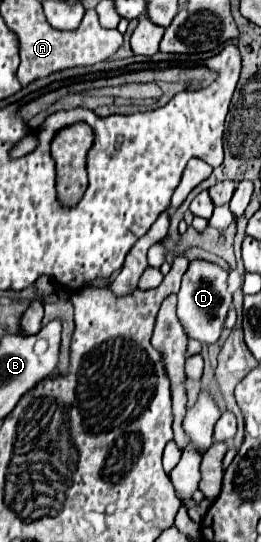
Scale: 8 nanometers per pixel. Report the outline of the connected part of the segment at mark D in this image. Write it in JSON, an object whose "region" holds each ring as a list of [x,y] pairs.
{"region":[[[192,260],[178,292],[178,318],[190,338],[196,338],[206,344],[214,344],[220,338],[224,328],[224,320],[228,308],[232,306],[232,294],[228,292],[228,270],[206,262],[206,260]]]}

